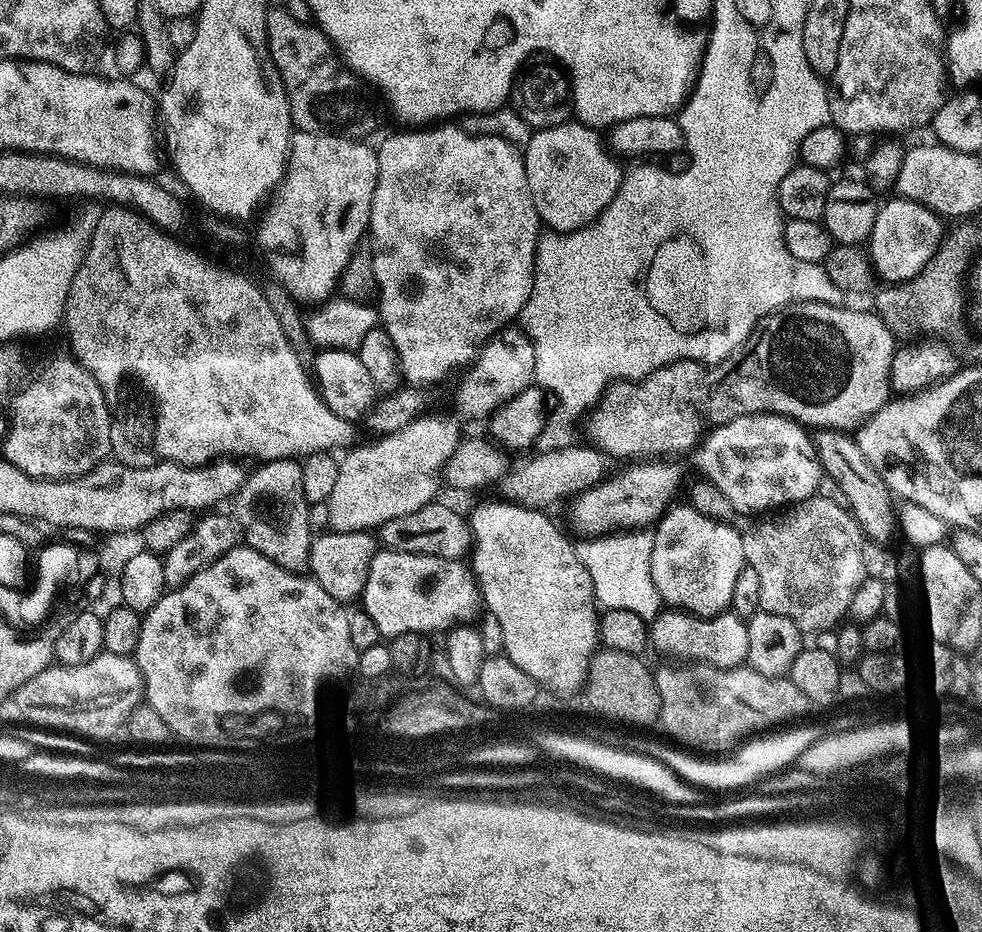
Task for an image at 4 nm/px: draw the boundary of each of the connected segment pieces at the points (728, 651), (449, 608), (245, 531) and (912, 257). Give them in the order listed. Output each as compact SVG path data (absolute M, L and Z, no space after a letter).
M661 610L650 622L650 644L657 648L664 656L688 656L693 661L709 665L714 668L734 668L745 657L746 634L748 625L735 611L725 610L719 616L694 616L690 612L679 610Z
M384 548L376 551L370 562L362 607L374 618L384 638L407 632L444 634L457 625L471 625L481 615L482 597L480 585L467 563Z
M296 458L266 460L253 472L249 471L234 497L234 519L247 547L258 550L258 554L266 554L270 562L278 562L278 566L286 570L304 574L308 572L314 529L308 524L310 505L302 494L300 466L301 461Z
M903 198L890 199L885 199L880 205L874 218L874 230L866 241L866 251L872 257L877 277L893 285L913 280L924 269L944 239L946 228L940 225L943 224L941 217L924 204Z

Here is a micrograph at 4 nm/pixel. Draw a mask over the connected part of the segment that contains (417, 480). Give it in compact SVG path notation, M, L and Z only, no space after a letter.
M425 414L419 416L414 422L410 422L406 426L402 426L402 430L398 430L394 434L389 436L381 436L373 439L373 444L361 443L359 446L345 451L343 455L339 457L338 463L340 469L338 470L338 479L334 481L334 490L330 490L330 498L326 502L329 508L329 516L326 519L326 524L333 532L366 532L369 530L379 529L381 524L390 522L394 518L402 518L402 514L414 514L414 510L418 510L422 506L433 503L437 499L436 496L436 480L438 484L438 475L441 473L444 461L448 460L453 449L462 438L460 433L459 419L451 420L448 416L432 416L433 414Z

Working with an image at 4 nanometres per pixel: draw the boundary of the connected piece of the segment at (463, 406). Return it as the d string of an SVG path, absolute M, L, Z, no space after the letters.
M519 327L501 328L481 346L475 359L463 369L463 372L464 377L456 384L456 408L461 412L459 415L469 416L472 420L478 419L479 416L491 417L492 413L501 408L507 400L522 394L524 388L533 387L536 375L534 374L534 348L530 338Z

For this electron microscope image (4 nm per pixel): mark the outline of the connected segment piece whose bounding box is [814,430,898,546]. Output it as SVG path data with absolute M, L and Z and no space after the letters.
M820 430L815 433L814 447L823 475L825 472L840 487L839 495L856 519L856 525L859 526L861 533L873 544L887 545L889 543L887 540L892 535L895 537L898 532L894 497L889 492L886 482L882 482L878 470L874 470L870 462L866 462L866 456L862 454L855 439L844 430Z

